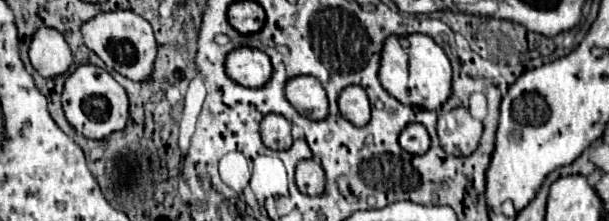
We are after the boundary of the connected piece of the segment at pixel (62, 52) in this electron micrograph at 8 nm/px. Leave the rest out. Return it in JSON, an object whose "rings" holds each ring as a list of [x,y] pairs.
{"rings":[[[41,27],[31,39],[29,59],[39,75],[55,77],[55,75],[63,75],[69,69],[73,55],[63,35],[57,29]]]}

